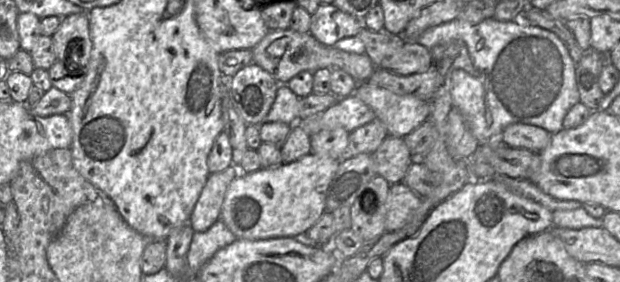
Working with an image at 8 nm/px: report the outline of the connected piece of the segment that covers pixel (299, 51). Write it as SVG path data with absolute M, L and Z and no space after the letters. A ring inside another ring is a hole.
M291 29L272 30L252 49L253 63L266 70L279 85L287 84L293 77L303 71L315 72L318 69L339 68L351 75L357 83L366 82L374 73L375 65L364 54L356 54L325 46L309 32L300 33Z

